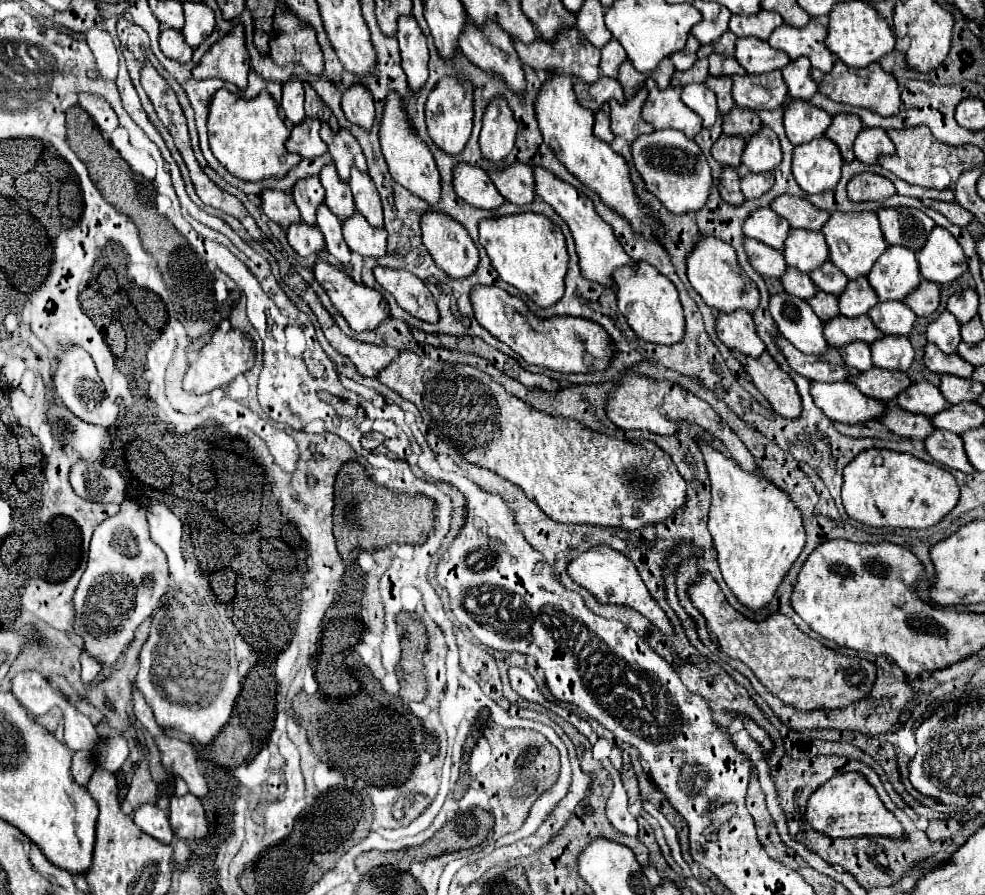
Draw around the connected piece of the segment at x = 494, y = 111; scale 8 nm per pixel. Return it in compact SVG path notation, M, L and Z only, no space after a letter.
M503 99L491 101L485 111L483 129L479 135L483 159L491 163L503 161L515 145L515 133L517 123L513 121L513 113L507 107L507 103Z

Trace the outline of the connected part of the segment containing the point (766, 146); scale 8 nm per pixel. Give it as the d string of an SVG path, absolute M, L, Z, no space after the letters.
M763 127L761 133L757 133L755 137L749 139L745 153L741 157L743 165L751 173L775 171L781 165L781 159L783 159L783 153L781 153L779 139L769 127Z

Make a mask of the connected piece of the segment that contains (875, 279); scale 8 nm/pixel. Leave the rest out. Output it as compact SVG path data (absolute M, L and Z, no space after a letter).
M889 245L867 275L879 301L903 301L921 285L919 265L911 249Z

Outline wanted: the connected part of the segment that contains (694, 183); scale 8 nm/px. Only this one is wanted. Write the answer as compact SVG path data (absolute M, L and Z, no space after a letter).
M673 129L653 131L639 137L631 145L631 151L635 167L641 173L647 189L653 191L671 213L695 213L703 209L713 187L713 177L701 147L693 139Z

